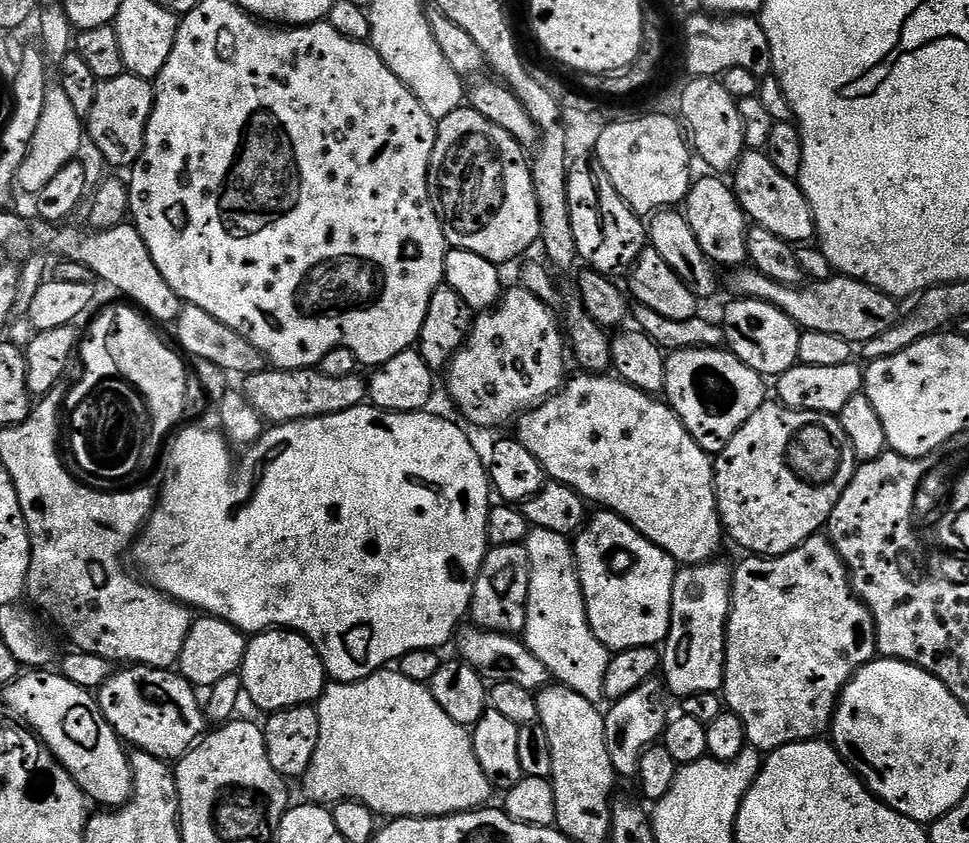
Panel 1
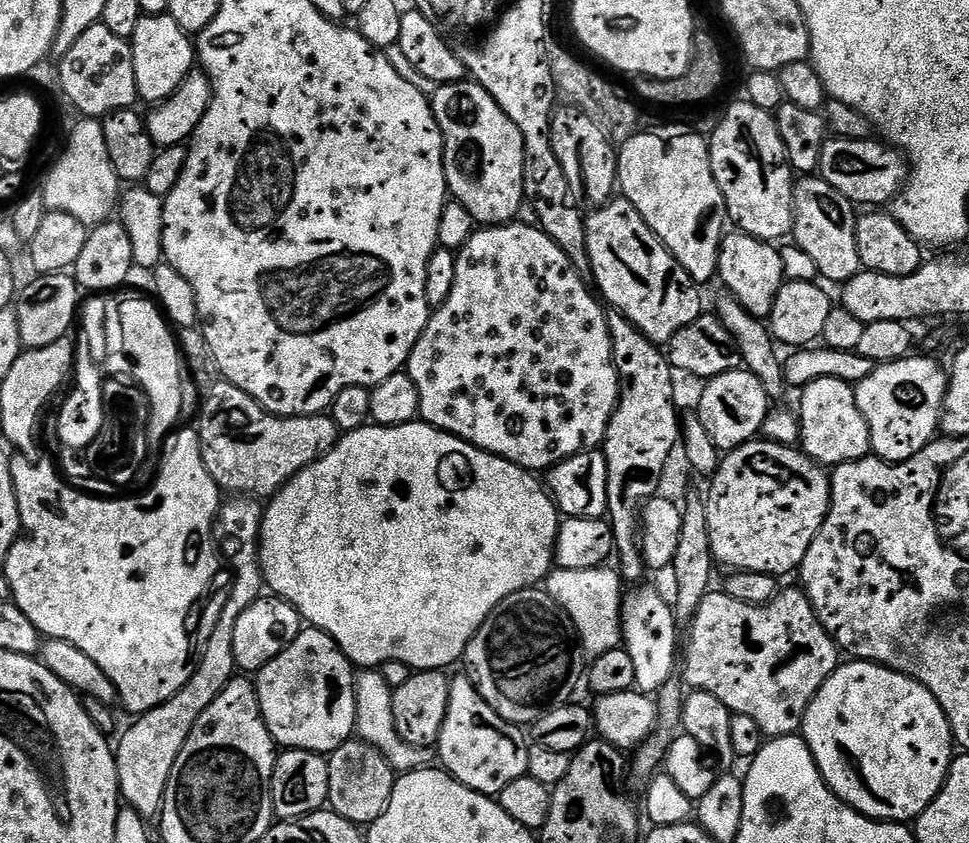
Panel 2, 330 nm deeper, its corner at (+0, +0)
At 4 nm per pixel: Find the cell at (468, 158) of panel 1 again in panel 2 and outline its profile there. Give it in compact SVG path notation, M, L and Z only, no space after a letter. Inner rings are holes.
M461 82L441 84L430 97L432 113L444 135L444 177L448 191L455 203L466 206L480 226L510 224L517 219L520 207L525 207L524 198L524 143L518 126L506 118L502 106L490 98L490 94L481 84Z

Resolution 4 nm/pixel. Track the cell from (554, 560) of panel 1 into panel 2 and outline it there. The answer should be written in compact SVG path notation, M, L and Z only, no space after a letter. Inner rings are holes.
M605 566L603 568L587 568L586 570L566 570L556 568L548 573L546 591L552 595L554 602L574 622L576 634L580 637L580 647L584 649L584 655L595 658L606 654L606 650L614 650L621 647L622 633L620 630L620 605L622 603L622 577L615 567Z

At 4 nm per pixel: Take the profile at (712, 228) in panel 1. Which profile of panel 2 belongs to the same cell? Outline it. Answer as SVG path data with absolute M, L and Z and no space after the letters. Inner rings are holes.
M729 231L724 241L720 243L718 280L728 287L725 289L735 296L738 302L742 302L747 312L761 318L771 317L774 298L786 282L782 270L780 248L775 243L759 240L745 232Z

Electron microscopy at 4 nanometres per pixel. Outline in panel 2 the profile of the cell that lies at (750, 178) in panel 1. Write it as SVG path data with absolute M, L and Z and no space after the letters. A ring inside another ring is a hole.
M808 174L795 181L792 190L792 230L794 243L818 265L823 279L843 282L854 278L862 270L858 258L856 237L857 209L834 186L820 179L819 175Z

